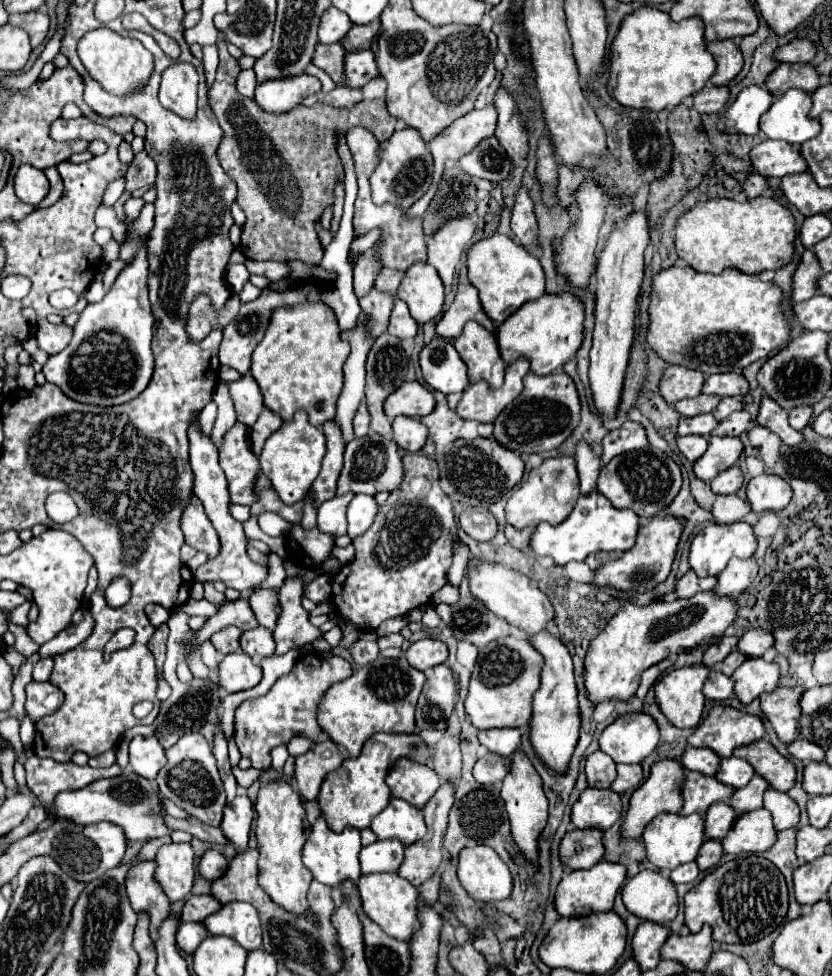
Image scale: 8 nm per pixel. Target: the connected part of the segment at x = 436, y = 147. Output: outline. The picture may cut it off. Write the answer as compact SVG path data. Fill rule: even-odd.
M490 104L482 110L472 110L466 116L458 118L442 136L430 142L430 152L436 164L444 164L446 158L462 158L466 152L474 150L480 140L494 136L496 130L496 108Z

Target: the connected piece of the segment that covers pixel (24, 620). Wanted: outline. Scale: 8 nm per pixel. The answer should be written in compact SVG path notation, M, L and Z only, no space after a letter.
M26 600L22 606L18 606L16 610L10 613L10 620L15 624L28 624L28 610L32 608L32 602Z

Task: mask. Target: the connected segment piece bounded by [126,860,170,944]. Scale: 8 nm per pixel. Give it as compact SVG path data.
M154 860L136 864L136 866L128 872L128 878L126 878L126 892L128 892L128 898L130 898L132 910L134 910L134 912L146 912L146 914L150 916L150 938L152 938L154 944L156 944L156 940L158 940L158 928L160 928L162 920L166 918L166 914L170 912L170 902L168 902L168 898L164 896L162 888L160 888L160 886L154 882L154 878L152 878L154 868L156 868Z

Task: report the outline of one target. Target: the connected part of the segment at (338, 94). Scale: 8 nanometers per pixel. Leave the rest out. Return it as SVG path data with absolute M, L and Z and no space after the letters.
M338 86L334 88L330 94L324 96L324 102L326 104L332 104L332 106L352 106L356 102L364 100L364 92L362 88L348 88L348 86Z

